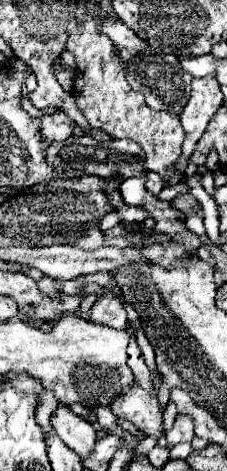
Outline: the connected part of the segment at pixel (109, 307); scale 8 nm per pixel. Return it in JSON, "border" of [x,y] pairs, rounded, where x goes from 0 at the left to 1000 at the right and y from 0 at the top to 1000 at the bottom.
{"border":[[[463,614],[463,622],[401,652],[392,677],[419,686],[445,686],[445,690],[507,694],[507,699],[559,694],[559,665],[551,665],[542,626],[515,626],[489,614]]]}

